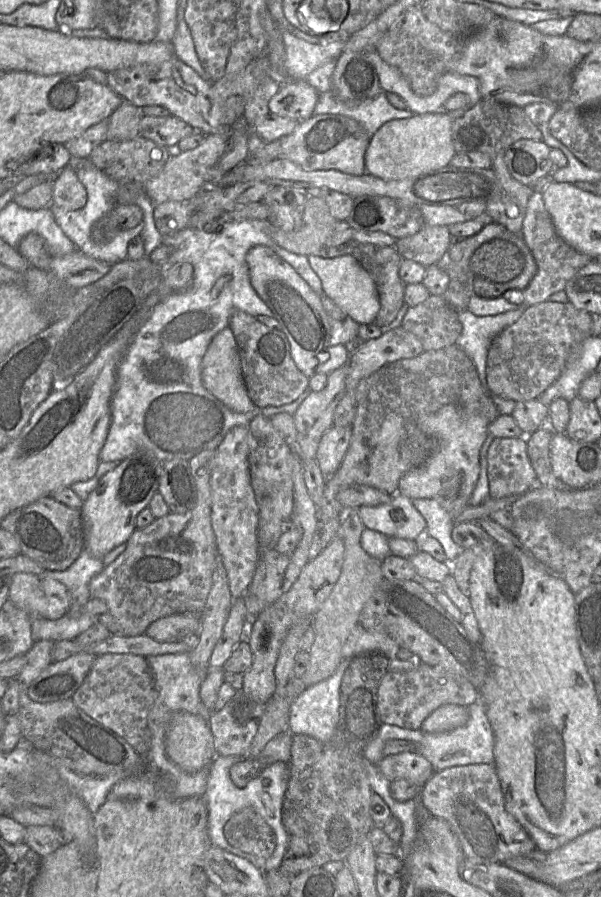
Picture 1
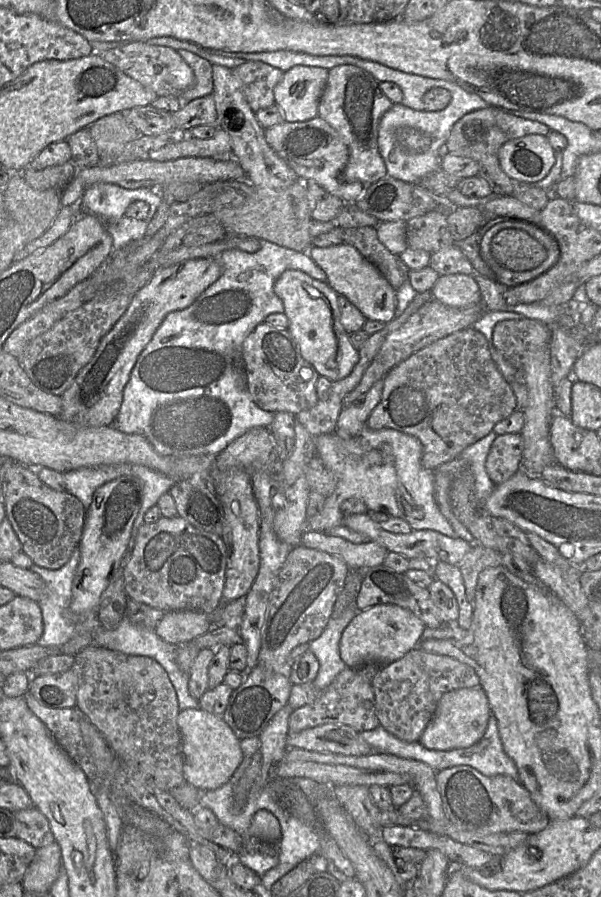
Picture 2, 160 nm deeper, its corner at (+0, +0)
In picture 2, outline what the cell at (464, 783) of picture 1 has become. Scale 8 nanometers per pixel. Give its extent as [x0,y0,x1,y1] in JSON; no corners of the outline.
[436,765,550,835]

